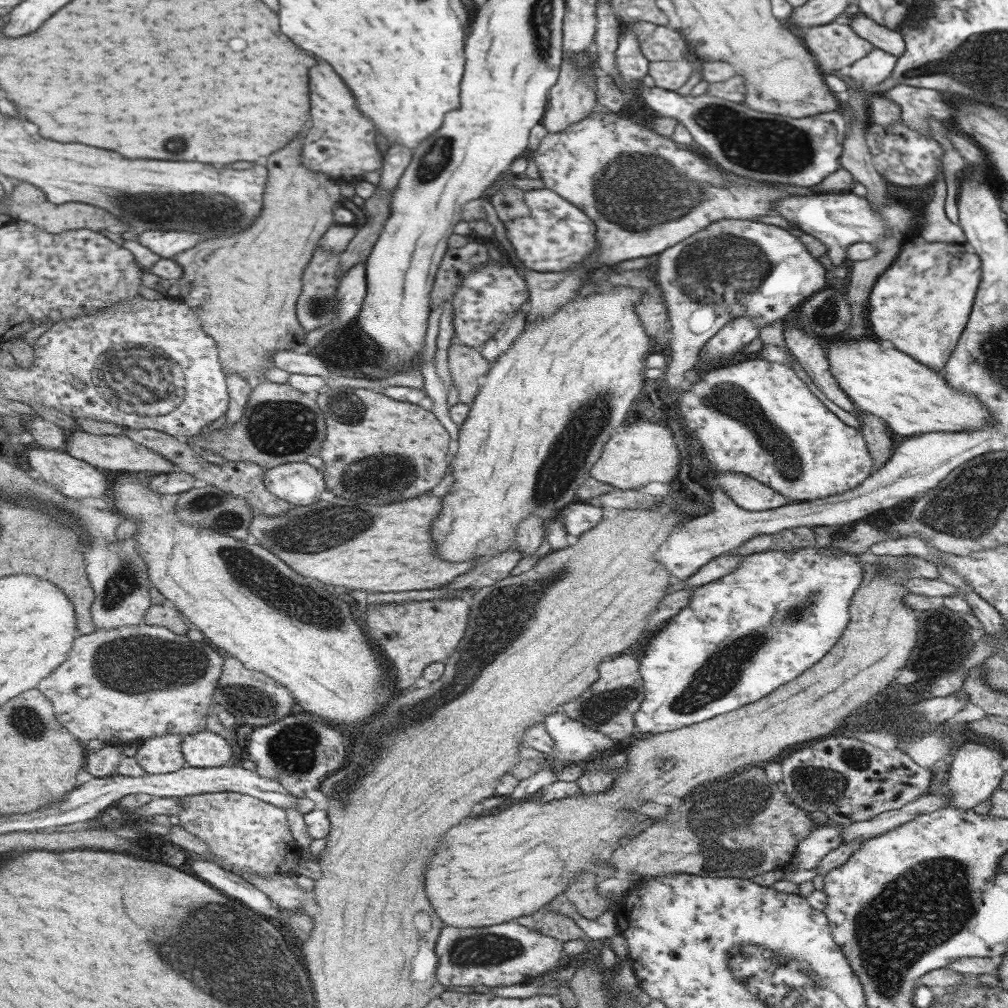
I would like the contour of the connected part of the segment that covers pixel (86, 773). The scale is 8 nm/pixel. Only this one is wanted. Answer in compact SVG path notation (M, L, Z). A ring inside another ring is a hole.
M125 745L105 746L95 752L87 753L87 764L80 776L81 782L91 780L95 777L103 778L105 776L113 776L117 774L123 755L123 747Z

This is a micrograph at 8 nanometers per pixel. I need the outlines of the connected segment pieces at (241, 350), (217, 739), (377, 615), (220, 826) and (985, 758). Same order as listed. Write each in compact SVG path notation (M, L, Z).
M303 136L291 142L281 152L269 158L269 182L266 185L264 208L255 224L237 236L219 237L217 240L200 242L197 246L181 252L174 260L184 269L184 275L177 280L180 298L195 309L209 334L220 347L220 359L228 373L240 373L250 382L264 381L269 367L273 367L272 356L277 351L300 350L308 332L295 319L297 300L303 290L304 272L312 263L320 240L336 223L336 208L342 196L339 181L323 172L309 170L303 163Z
M205 730L184 737L182 750L188 766L195 768L215 768L234 762L236 753L224 736Z
M433 599L409 602L388 602L378 606L368 606L364 610L367 630L383 654L391 662L391 668L395 670L395 688L398 693L412 689L415 680L423 675L424 668L428 664L444 662L456 650L456 646L464 638L465 624L468 624L467 616L470 615L467 604L461 599Z
M240 792L205 793L177 799L182 802L182 810L178 815L181 826L187 832L201 838L202 842L208 846L210 856L216 858L216 862L225 870L238 875L277 876L287 874L290 876L299 868L302 848L299 847L291 832L289 818L283 808Z
M964 743L953 753L953 761L948 766L948 781L944 787L946 796L948 796L948 806L951 808L969 808L977 806L979 802L987 800L992 795L993 790L997 788L1003 770L999 766L999 758L1001 754L997 754L995 750L979 744Z

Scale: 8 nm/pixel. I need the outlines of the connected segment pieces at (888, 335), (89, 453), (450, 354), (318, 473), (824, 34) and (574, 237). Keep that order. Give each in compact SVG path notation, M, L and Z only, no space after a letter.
M913 241L911 248L905 248L899 252L899 256L895 258L895 262L877 278L873 290L870 290L868 294L868 310L869 310L869 324L870 328L879 340L886 340L893 344L893 348L901 350L901 352L908 353L910 357L914 357L917 361L920 361L923 365L928 365L929 368L937 368L937 372L945 366L947 359L952 355L955 345L957 345L957 339L963 331L963 327L967 322L971 304L973 304L973 299L975 296L975 290L979 290L979 256L973 253L965 244L958 244L953 242L918 242Z
M80 430L68 432L65 450L73 457L84 460L97 468L122 471L129 473L148 473L158 475L163 473L177 473L179 467L168 457L129 438L127 433L122 435L92 435Z
M452 342L447 349L447 366L450 380L457 387L458 402L471 404L478 393L477 378L490 368L480 352L471 347Z
M305 462L287 463L266 472L266 487L294 506L309 506L321 500L327 489L325 471Z
M835 22L808 27L802 32L805 47L816 57L823 71L845 71L874 46L857 36L851 27Z
M531 189L525 191L523 196L525 207L529 209L529 215L525 218L513 219L510 224L506 224L506 235L510 237L510 244L517 260L529 271L540 273L563 272L569 268L579 268L585 256L594 252L598 248L596 239L596 225L588 218L587 214L581 212L575 205L569 204L558 193L546 189Z

